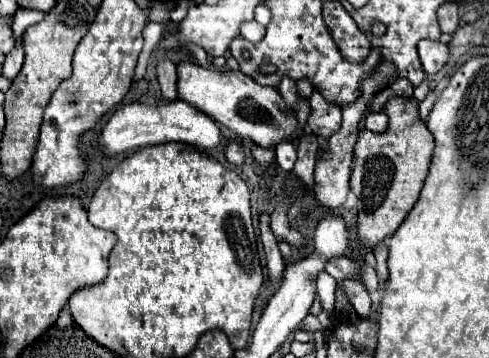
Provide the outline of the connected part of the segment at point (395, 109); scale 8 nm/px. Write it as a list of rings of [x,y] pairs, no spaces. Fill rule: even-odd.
[[[393,96],[383,106],[383,112],[389,118],[387,130],[383,134],[373,134],[371,130],[363,130],[359,134],[355,144],[357,170],[353,166],[351,172],[351,190],[359,200],[357,232],[369,248],[389,238],[403,222],[403,216],[413,208],[429,172],[435,148],[431,130],[419,118],[419,102],[415,96]]]

